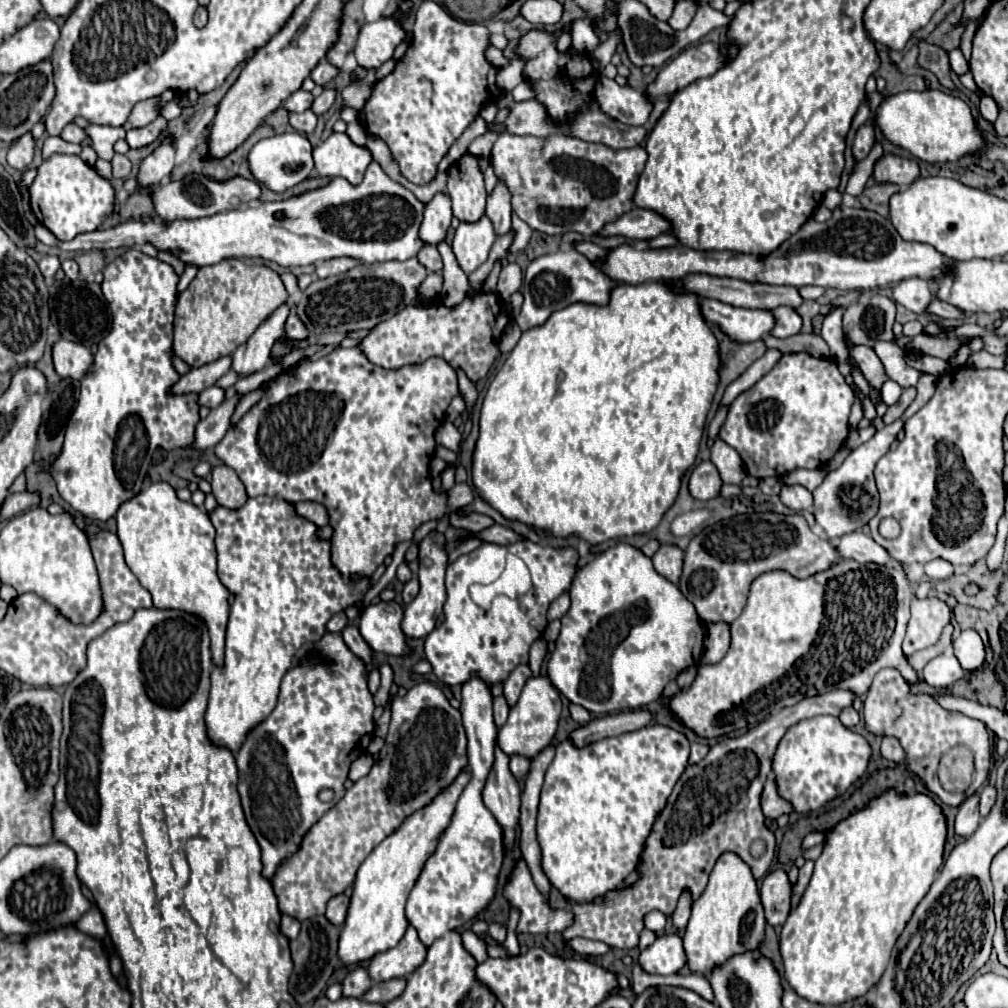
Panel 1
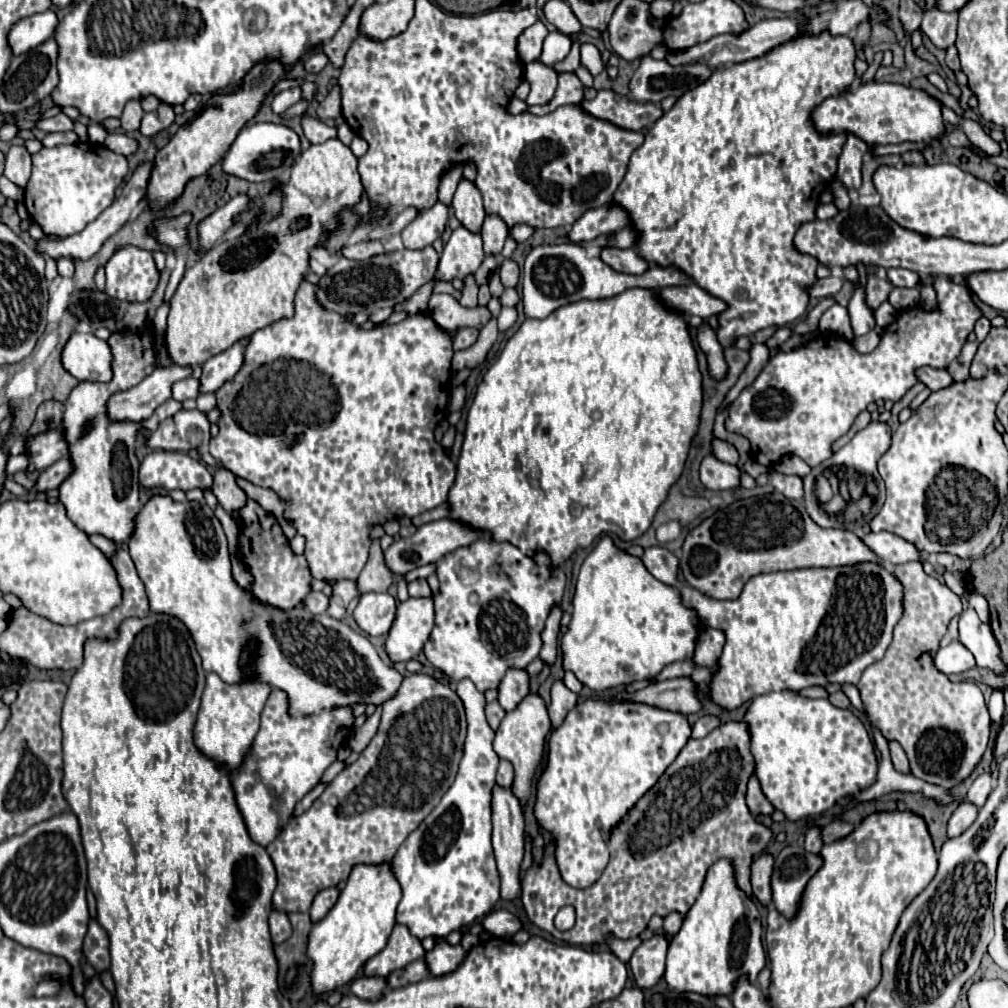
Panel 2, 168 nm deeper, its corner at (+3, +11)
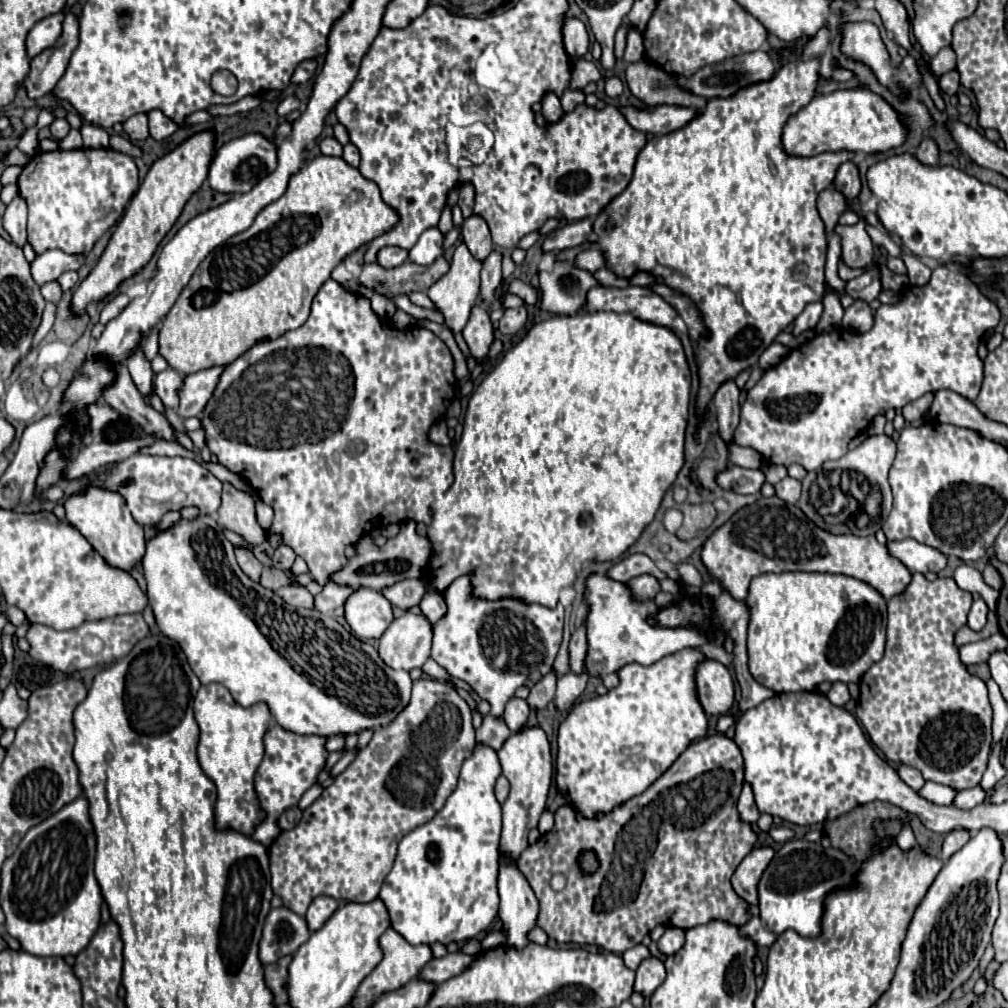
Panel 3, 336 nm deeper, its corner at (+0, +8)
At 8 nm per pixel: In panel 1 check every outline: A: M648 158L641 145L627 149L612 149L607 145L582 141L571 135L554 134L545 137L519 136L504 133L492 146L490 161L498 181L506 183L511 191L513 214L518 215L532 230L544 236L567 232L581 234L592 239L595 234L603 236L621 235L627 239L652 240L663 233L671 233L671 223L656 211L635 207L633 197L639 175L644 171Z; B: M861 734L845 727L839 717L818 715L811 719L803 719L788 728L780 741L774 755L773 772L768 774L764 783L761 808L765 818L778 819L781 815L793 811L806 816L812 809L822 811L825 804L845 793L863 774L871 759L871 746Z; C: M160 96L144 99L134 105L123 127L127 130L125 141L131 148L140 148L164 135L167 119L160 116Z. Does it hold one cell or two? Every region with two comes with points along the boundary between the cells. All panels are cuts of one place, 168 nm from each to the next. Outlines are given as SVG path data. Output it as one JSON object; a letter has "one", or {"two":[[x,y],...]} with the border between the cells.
{"A":{"two":[[634,207],[624,212],[612,222],[609,222],[599,233]]},"B":{"two":[[773,771],[777,791],[790,803],[793,810]]},"C":{"two":[[159,116],[144,126],[127,130]]}}

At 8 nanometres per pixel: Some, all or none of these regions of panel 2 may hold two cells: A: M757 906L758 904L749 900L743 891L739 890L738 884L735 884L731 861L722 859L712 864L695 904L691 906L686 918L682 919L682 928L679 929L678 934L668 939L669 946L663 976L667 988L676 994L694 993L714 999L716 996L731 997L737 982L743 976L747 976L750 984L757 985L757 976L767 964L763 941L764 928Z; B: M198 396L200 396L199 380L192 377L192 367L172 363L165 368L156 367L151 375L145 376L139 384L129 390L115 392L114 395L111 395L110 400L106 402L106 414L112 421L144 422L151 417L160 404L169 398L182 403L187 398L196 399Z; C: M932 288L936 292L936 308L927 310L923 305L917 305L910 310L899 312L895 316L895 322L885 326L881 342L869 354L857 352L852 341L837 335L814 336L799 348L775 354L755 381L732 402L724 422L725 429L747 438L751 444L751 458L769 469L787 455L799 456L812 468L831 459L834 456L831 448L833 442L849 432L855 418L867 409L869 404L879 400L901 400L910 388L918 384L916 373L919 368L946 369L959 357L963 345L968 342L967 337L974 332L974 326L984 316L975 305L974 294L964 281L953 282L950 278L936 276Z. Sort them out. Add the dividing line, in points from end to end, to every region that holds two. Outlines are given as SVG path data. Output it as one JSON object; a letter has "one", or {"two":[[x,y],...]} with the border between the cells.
{"A":"one","B":{"two":[[191,377],[175,381],[170,386],[171,397]]},"C":"one"}

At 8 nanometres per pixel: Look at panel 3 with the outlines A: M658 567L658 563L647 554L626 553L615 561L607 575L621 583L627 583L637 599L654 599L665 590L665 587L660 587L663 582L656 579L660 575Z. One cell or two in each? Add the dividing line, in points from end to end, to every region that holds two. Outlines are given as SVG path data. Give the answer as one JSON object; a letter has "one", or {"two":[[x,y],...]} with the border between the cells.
{"A":{"two":[[655,577],[649,572],[644,572],[634,576],[627,583]]}}

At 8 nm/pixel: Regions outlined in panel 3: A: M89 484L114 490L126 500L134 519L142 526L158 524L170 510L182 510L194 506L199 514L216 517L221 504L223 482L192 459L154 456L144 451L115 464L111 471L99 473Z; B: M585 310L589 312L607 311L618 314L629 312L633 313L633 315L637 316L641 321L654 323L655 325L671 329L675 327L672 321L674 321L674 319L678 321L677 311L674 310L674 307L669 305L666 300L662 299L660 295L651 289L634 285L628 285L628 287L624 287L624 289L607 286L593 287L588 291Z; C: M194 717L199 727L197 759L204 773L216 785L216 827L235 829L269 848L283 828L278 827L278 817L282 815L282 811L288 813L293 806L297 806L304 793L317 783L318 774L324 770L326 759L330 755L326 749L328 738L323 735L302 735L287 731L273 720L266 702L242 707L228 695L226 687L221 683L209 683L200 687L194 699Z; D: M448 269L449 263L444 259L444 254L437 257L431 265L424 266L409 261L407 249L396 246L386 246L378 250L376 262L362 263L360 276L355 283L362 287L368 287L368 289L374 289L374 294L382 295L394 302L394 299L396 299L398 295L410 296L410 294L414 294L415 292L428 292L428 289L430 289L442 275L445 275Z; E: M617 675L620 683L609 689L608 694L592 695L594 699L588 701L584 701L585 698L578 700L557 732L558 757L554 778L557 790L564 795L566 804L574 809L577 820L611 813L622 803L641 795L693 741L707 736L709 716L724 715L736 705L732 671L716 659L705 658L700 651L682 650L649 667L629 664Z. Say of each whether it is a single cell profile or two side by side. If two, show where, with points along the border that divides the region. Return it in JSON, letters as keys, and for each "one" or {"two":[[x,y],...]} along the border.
{"A":"one","B":"one","C":{"two":[[272,719],[262,738],[263,756],[253,777],[253,791],[263,816],[248,835]]},"D":{"two":[[407,260],[390,267],[384,267],[376,262]]},"E":{"two":[[704,657],[695,667],[693,676],[697,701],[708,716]]}}

